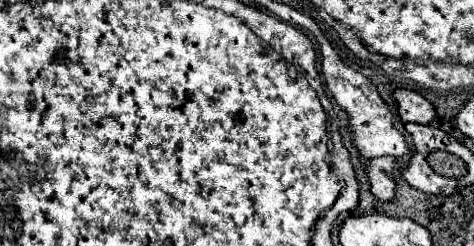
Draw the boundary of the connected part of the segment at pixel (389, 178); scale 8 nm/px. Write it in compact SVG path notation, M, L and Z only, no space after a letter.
M379 156L379 158L363 158L369 192L379 200L391 200L395 190L393 170L397 166L397 160L393 156Z

